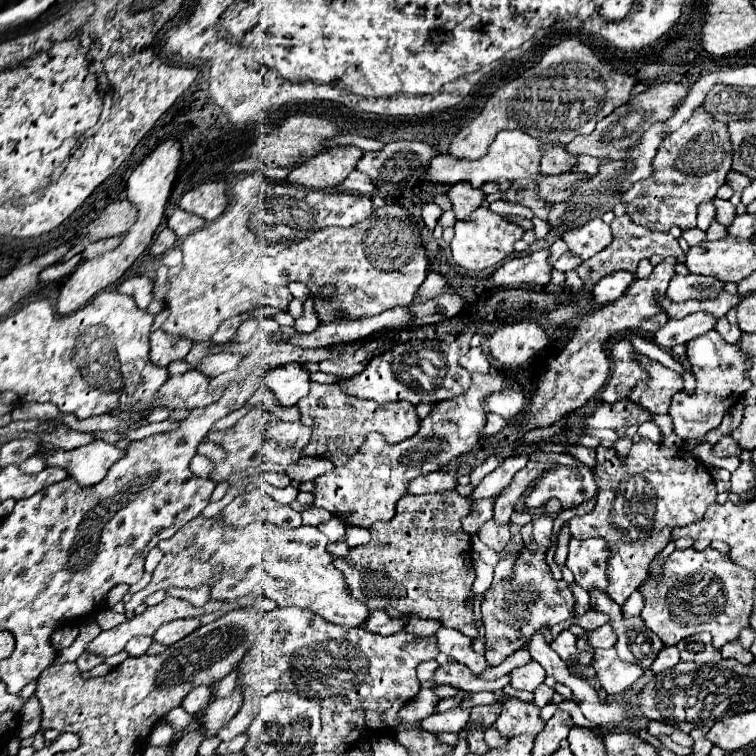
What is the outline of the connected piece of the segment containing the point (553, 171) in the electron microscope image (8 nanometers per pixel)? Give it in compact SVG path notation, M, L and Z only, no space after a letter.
M550 145L546 147L542 161L540 161L540 173L544 175L560 175L566 173L572 165L576 163L576 157L568 155L560 145Z

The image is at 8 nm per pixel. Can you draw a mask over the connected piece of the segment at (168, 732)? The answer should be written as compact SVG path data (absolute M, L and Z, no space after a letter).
M164 721L164 723L158 723L154 727L154 731L150 733L148 745L152 745L152 747L166 747L166 745L172 743L172 739L174 739L174 727Z

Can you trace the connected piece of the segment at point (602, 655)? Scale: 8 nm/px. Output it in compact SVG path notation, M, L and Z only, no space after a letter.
M614 647L594 651L594 669L598 671L598 681L608 695L626 691L642 675L642 669L636 663L620 661Z

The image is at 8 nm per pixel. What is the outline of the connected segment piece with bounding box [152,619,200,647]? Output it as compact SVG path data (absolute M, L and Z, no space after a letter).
M174 619L170 623L164 623L156 629L156 633L152 635L152 639L156 643L162 643L162 645L172 645L176 641L180 641L182 637L186 637L188 633L192 633L194 629L198 629L200 623L198 619Z

